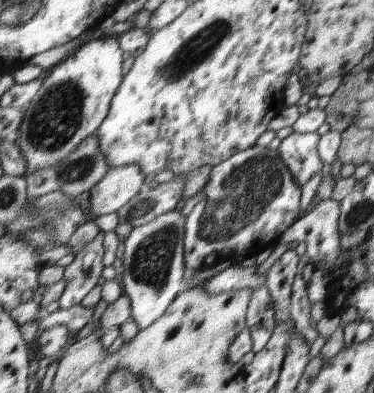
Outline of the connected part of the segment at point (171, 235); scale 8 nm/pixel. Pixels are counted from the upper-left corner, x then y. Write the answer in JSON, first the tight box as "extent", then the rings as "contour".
{"extent":[118,206,186,330],"contour":[[[180,206],[171,211],[167,211],[155,219],[145,223],[145,225],[135,225],[131,234],[125,240],[123,249],[124,271],[118,276],[118,280],[123,285],[123,291],[130,299],[131,319],[135,321],[139,330],[147,329],[166,313],[174,300],[177,299],[181,291],[181,281],[183,281],[183,240],[185,237],[186,217],[181,214]]]}

